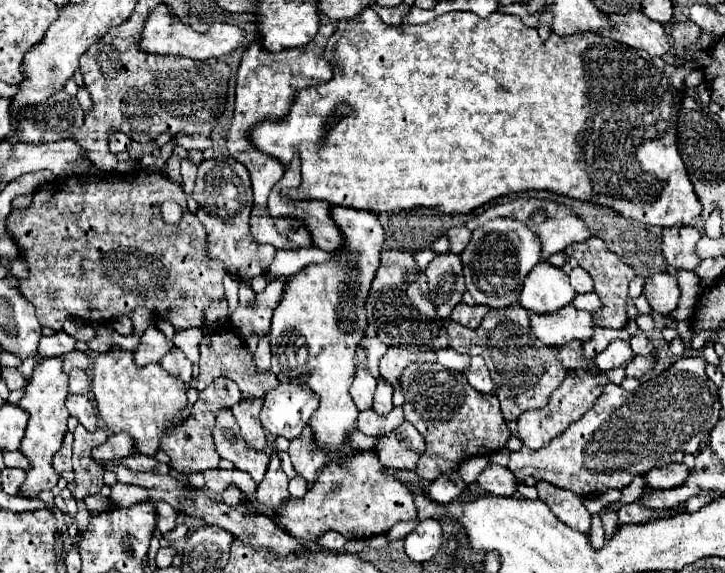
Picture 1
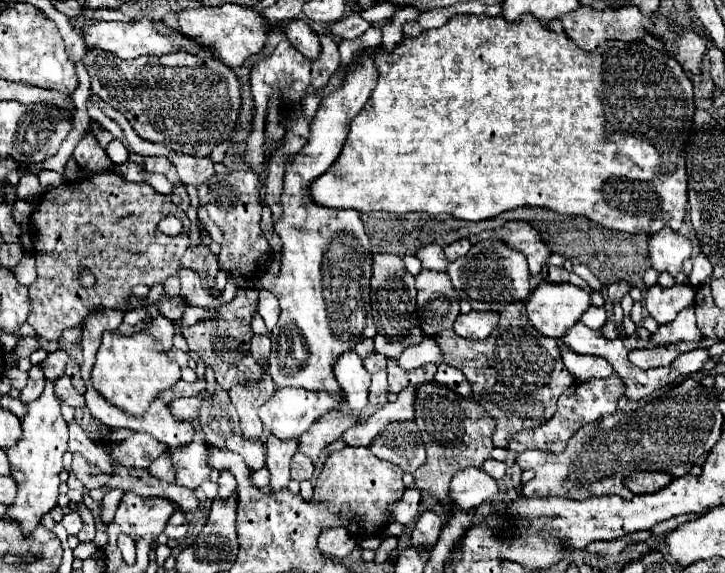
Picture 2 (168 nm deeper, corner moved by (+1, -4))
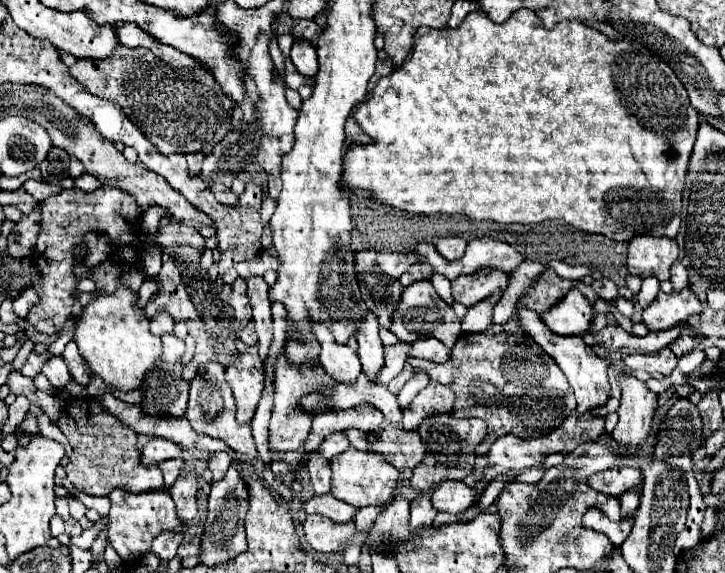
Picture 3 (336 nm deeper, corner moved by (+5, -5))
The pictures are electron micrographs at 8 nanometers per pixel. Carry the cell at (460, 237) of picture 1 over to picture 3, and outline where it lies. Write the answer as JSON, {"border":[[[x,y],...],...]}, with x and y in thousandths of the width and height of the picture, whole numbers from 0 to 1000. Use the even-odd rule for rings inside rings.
{"border":[[[615,412],[615,415],[607,415],[607,419],[601,422],[601,433],[604,433],[604,440],[607,440],[615,454],[632,454],[632,450],[637,450],[637,443],[640,443],[643,422],[640,422],[634,412]]]}

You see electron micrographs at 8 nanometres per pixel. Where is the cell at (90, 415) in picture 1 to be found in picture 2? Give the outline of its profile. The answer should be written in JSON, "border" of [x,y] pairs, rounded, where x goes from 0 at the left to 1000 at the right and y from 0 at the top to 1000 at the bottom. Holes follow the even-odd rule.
{"border":[[[86,654],[80,665],[77,665],[77,693],[83,696],[83,700],[88,700],[88,703],[94,703],[97,710],[119,710],[119,703],[116,703],[116,689],[110,689],[102,675],[99,675],[99,668],[97,668],[97,658],[94,654]]]}

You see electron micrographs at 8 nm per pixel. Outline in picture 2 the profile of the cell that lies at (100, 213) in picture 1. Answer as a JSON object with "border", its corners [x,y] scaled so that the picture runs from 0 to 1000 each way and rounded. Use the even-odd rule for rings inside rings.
{"border":[[[138,302],[121,305],[108,316],[88,319],[77,330],[69,330],[55,340],[50,365],[44,372],[44,393],[50,403],[47,417],[47,449],[50,469],[55,476],[52,497],[41,497],[41,522],[44,543],[39,550],[39,564],[50,574],[50,581],[63,595],[80,595],[83,581],[97,571],[108,571],[116,557],[135,536],[135,539],[179,539],[177,518],[185,497],[218,497],[226,494],[232,483],[246,480],[248,469],[265,469],[268,476],[295,487],[301,476],[301,452],[298,445],[281,428],[268,428],[262,421],[262,382],[257,372],[243,361],[232,340],[218,337],[204,319],[182,319],[174,316],[163,302]],[[234,372],[248,372],[254,400],[246,414],[232,414],[218,403],[218,386]],[[110,466],[121,466],[132,480],[132,501],[116,504],[108,494]]]}

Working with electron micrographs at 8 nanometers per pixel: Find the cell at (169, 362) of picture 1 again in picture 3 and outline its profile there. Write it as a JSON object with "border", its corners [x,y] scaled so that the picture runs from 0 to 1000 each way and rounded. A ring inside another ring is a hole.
{"border":[[[226,583],[223,586],[223,628],[232,635],[240,635],[251,625],[254,618],[254,593],[243,590],[240,583]]]}

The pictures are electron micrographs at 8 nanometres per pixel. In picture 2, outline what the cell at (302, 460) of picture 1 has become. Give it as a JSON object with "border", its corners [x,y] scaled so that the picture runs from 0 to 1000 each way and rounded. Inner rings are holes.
{"border":[[[455,717],[450,724],[444,724],[430,745],[428,752],[422,752],[414,763],[411,773],[411,791],[425,794],[433,808],[439,808],[439,801],[450,791],[450,780],[469,766],[472,756],[486,745],[491,738],[486,721],[474,721],[474,717]]]}

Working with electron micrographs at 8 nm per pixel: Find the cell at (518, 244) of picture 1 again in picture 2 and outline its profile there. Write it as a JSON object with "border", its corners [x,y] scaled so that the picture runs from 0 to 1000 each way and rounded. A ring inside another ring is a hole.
{"border":[[[684,414],[651,428],[646,445],[632,449],[618,462],[618,480],[634,522],[646,525],[654,543],[692,546],[703,529],[726,525],[731,518],[731,476],[726,445]]]}

